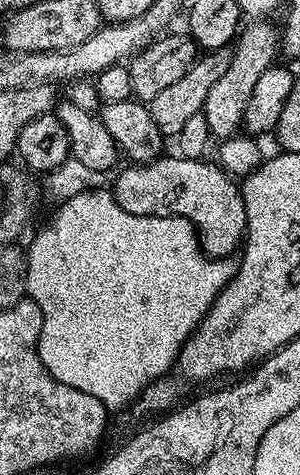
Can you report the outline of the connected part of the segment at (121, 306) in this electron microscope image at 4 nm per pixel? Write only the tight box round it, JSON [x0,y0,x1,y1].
[27,158,237,410]

